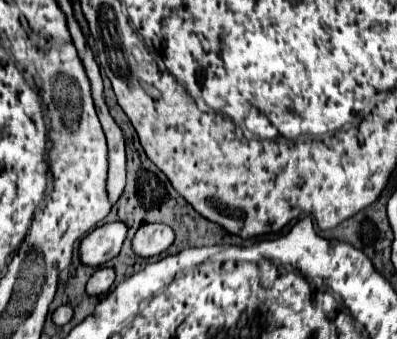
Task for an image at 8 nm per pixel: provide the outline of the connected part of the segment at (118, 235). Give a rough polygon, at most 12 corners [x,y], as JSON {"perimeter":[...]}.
{"perimeter":[[125,223],[101,225],[79,245],[81,263],[99,267],[117,257]]}

